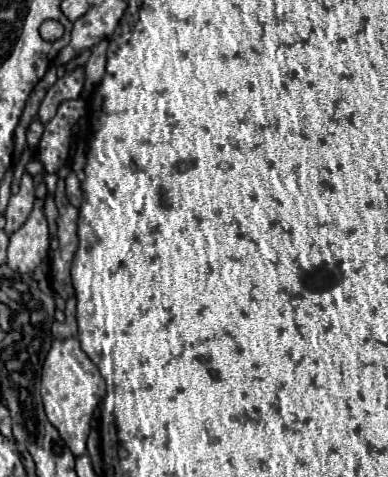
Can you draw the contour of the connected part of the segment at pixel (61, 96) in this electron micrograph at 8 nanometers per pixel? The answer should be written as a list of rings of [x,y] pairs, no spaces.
[[[75,69],[73,73],[57,79],[57,83],[47,91],[47,95],[45,95],[45,99],[43,99],[41,107],[39,107],[39,121],[47,123],[55,115],[57,107],[67,97],[69,99],[77,99],[79,93],[81,93],[81,87],[83,87],[83,79],[85,79],[83,69]]]

